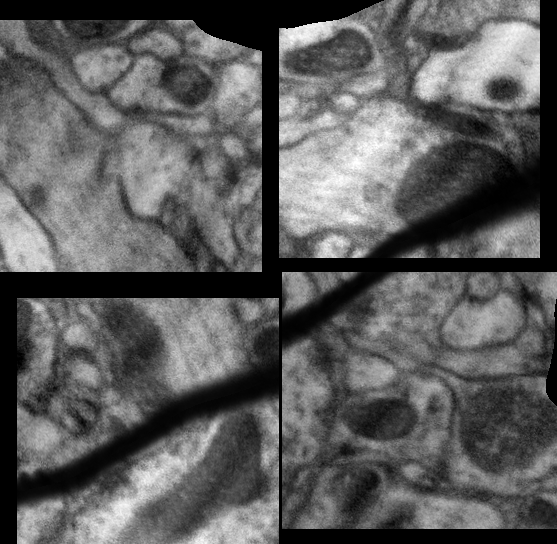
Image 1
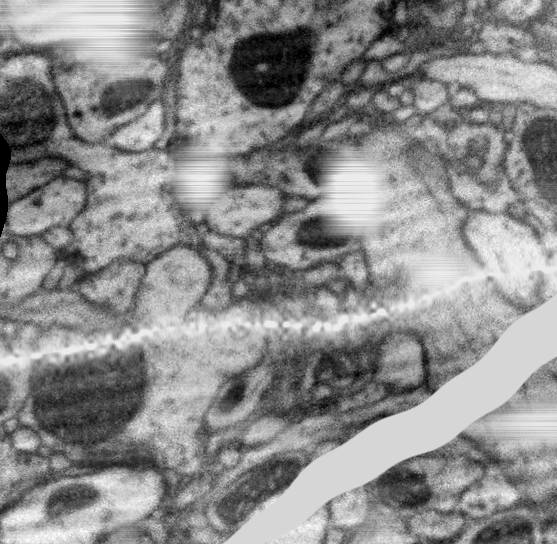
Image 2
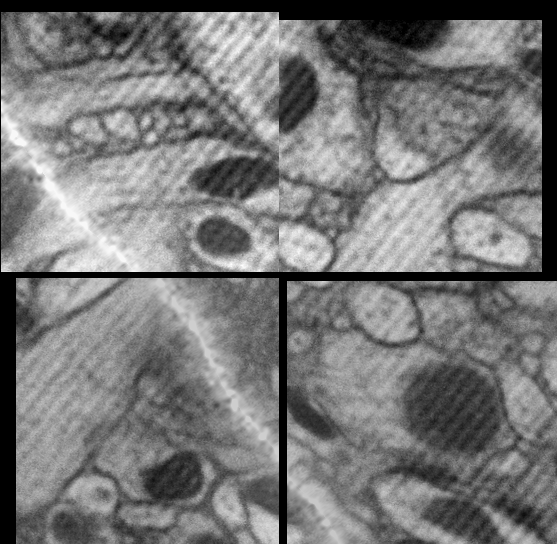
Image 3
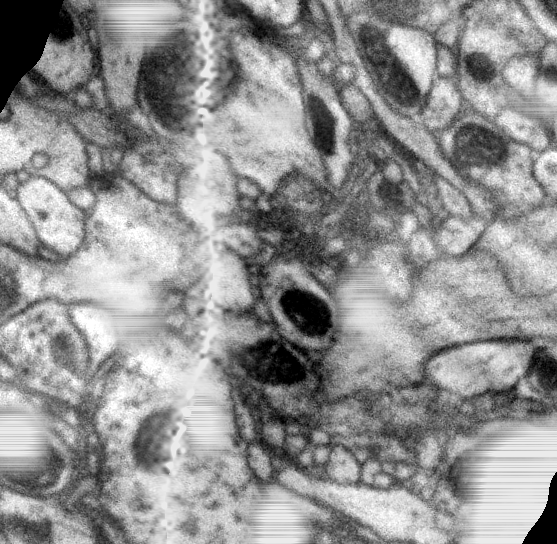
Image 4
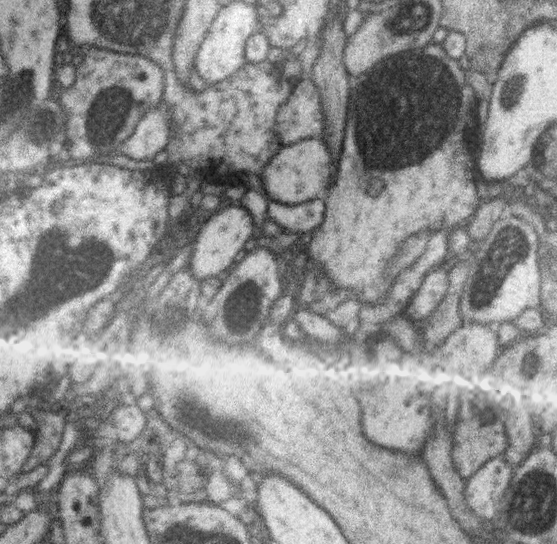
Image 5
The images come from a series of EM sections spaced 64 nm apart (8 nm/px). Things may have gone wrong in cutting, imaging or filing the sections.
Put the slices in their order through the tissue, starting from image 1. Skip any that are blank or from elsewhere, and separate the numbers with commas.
1, 5, 2, 4, 3

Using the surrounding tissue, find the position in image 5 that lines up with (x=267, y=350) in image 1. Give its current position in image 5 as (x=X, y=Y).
(x=242, y=314)

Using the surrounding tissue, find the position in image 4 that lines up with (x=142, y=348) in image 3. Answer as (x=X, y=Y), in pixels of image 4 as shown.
(x=448, y=279)

